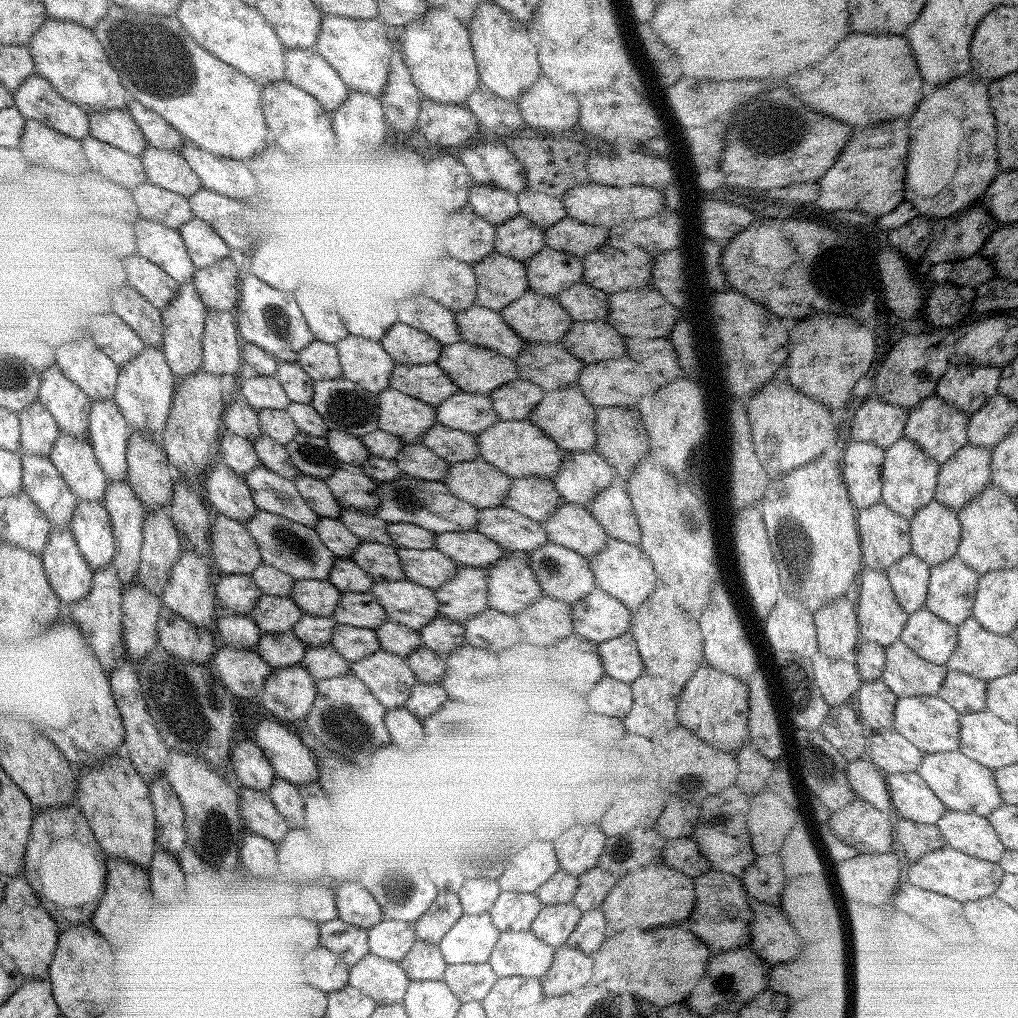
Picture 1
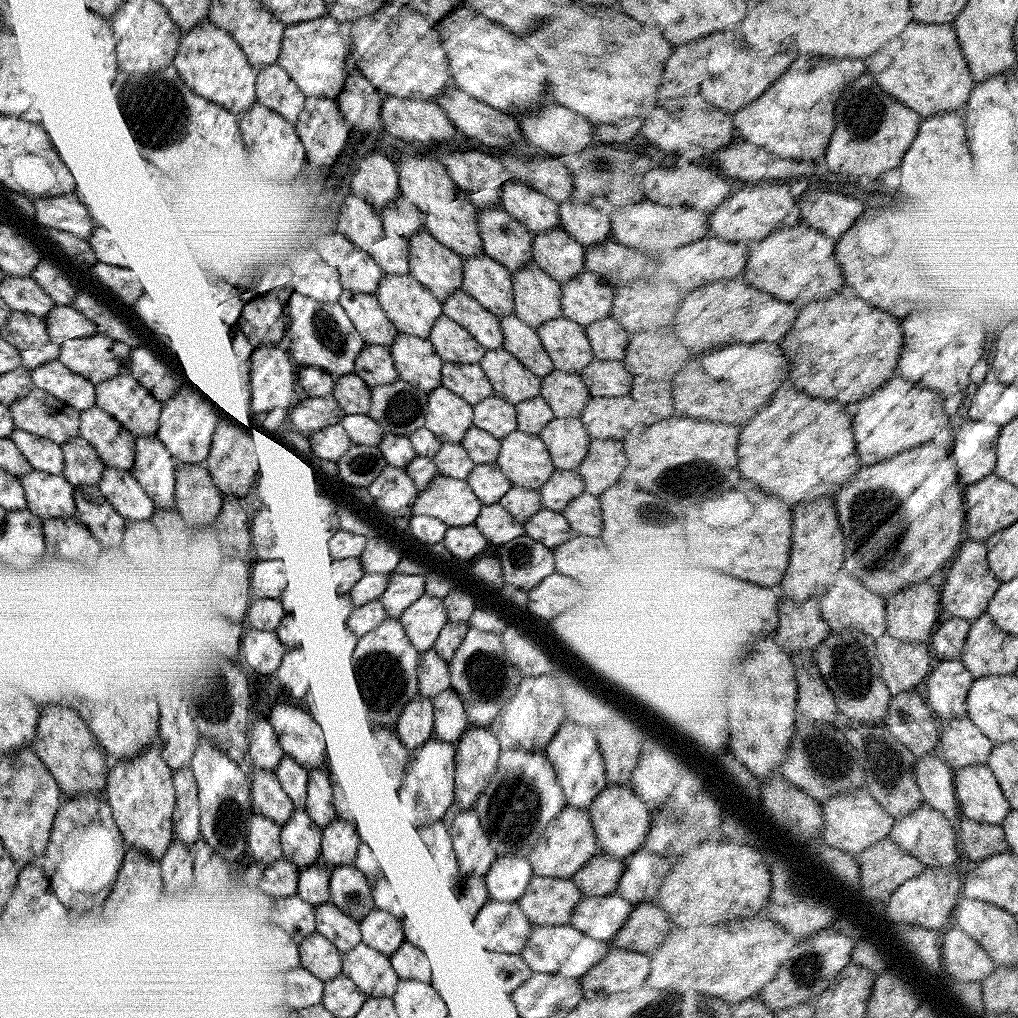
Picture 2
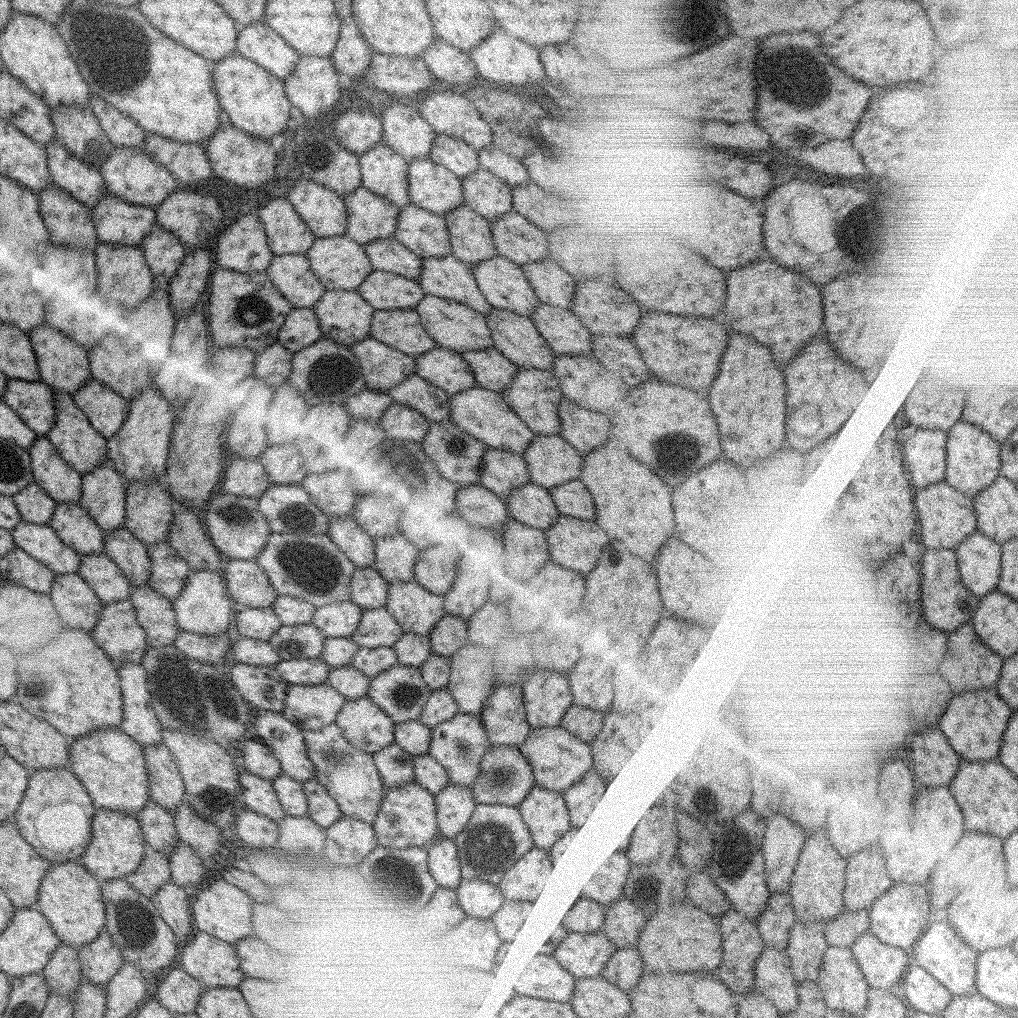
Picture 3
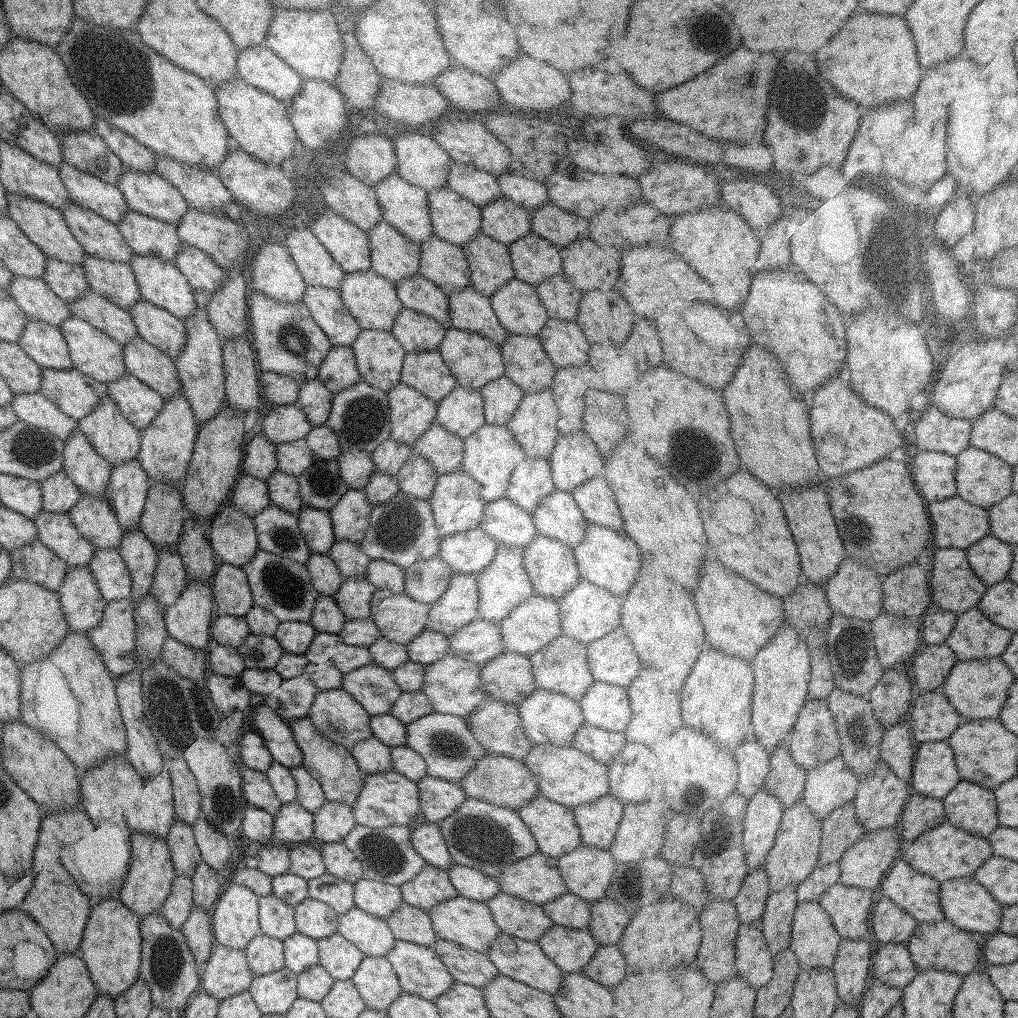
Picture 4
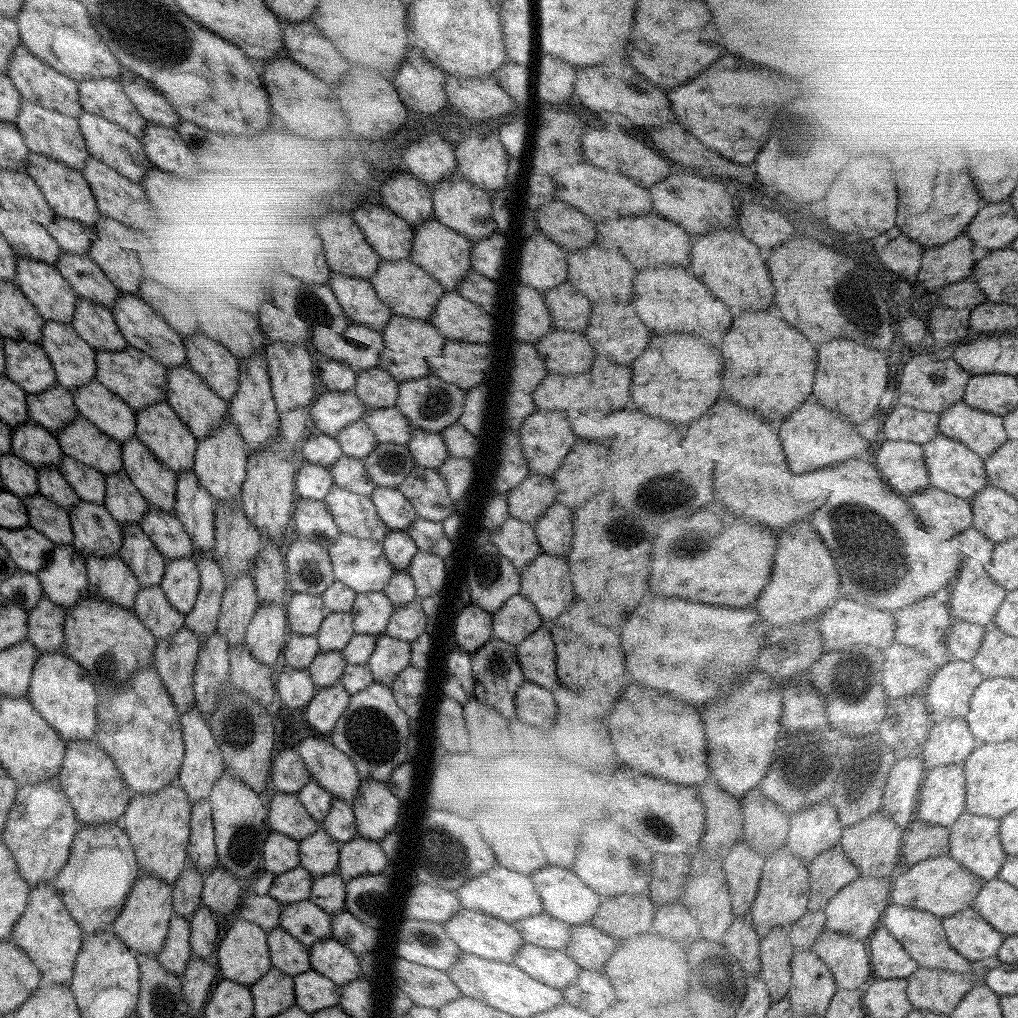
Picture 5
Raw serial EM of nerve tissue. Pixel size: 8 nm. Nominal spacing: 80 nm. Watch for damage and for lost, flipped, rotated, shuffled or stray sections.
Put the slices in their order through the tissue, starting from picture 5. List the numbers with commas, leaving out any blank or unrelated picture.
5, 2, 1, 4, 3

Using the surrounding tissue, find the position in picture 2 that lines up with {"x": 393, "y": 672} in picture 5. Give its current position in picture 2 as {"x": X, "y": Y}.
{"x": 404, "y": 608}

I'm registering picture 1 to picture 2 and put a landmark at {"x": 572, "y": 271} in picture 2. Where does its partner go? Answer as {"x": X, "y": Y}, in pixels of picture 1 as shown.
{"x": 537, "y": 255}

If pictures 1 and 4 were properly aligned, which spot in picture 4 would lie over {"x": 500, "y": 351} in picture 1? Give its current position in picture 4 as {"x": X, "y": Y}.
{"x": 493, "y": 343}

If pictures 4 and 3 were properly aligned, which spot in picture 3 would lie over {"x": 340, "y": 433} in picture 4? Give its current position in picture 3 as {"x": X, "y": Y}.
{"x": 306, "y": 393}

